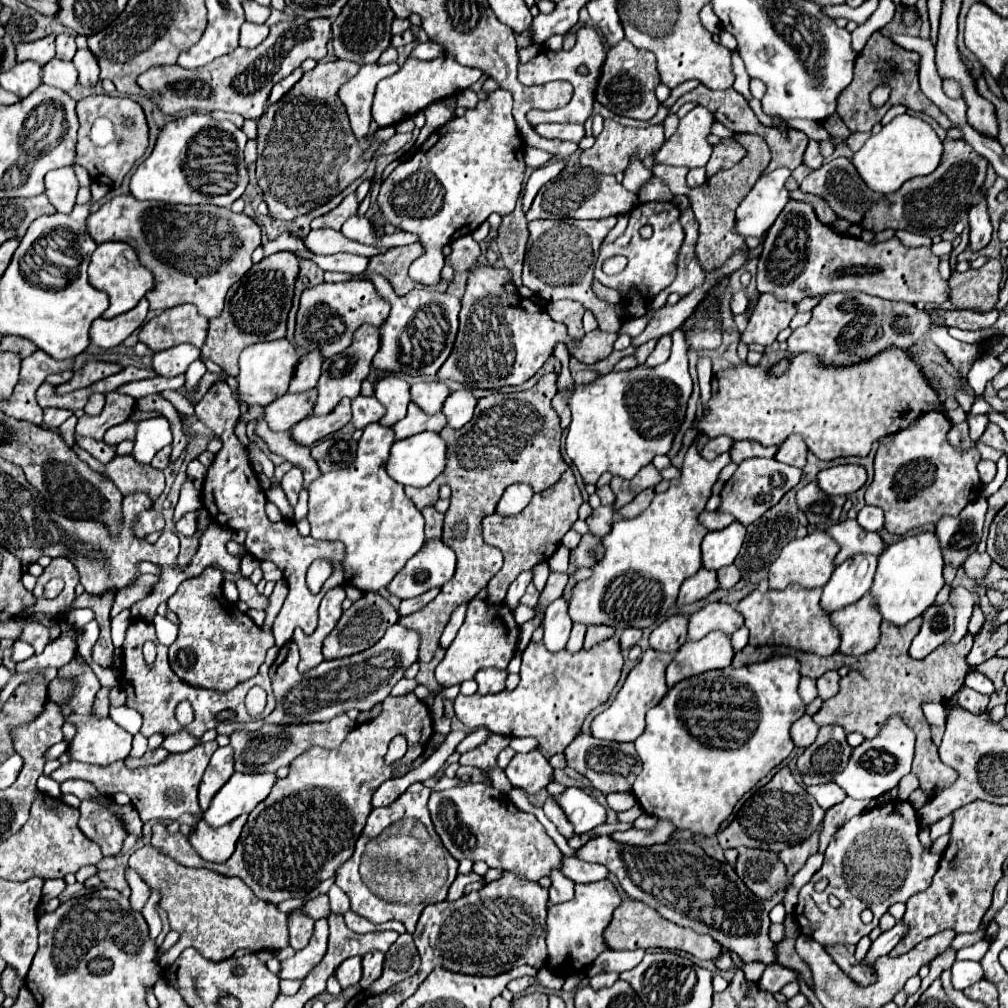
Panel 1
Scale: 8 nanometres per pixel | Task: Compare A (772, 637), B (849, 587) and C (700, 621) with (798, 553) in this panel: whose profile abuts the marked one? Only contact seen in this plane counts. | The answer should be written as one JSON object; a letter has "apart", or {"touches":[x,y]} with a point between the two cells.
{"A":{"touches":[797,585]},"B":{"touches":[829,578]},"C":"apart"}

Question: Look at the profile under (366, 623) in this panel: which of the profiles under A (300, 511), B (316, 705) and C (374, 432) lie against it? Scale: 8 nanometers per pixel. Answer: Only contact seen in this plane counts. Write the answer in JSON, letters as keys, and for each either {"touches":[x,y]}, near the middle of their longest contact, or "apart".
{"A":"apart","B":{"touches":[364,649]},"C":{"touches":[371,591]}}

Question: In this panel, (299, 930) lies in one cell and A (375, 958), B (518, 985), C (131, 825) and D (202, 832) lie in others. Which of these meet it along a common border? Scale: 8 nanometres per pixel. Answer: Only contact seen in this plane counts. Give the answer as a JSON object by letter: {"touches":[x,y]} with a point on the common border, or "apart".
{"A":"apart","B":"apart","C":"apart","D":"apart"}

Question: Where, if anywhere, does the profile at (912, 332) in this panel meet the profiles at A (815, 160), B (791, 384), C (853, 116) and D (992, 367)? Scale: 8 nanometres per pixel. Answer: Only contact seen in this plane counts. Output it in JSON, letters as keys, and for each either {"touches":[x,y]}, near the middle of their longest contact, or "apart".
{"A":"apart","B":{"touches":[831,366]},"C":"apart","D":{"touches":[971,366]}}

